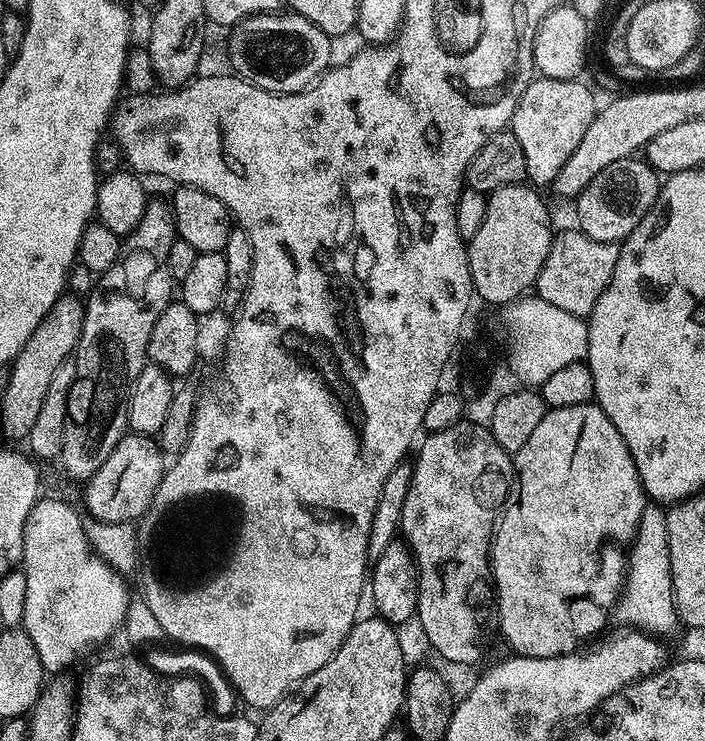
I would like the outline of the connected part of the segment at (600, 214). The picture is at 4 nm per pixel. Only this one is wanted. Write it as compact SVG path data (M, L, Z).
M631 155L624 160L610 162L610 166L599 172L590 182L590 186L586 186L575 197L579 231L598 242L623 242L654 206L661 183L661 177L643 158Z

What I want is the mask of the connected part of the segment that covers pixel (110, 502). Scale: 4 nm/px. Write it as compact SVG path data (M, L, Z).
M126 434L110 450L110 458L98 466L98 470L86 481L88 489L84 492L87 515L93 520L126 524L139 521L148 511L150 502L160 485L166 471L166 456L153 437L139 434Z

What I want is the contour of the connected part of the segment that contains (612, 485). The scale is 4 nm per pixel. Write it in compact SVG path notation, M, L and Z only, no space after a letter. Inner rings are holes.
M593 402L582 406L562 406L561 408L548 408L545 411L542 422L530 434L526 446L514 454L514 480L518 485L518 491L514 499L501 511L498 523L494 529L492 547L490 549L490 576L494 581L494 591L498 601L498 615L500 626L498 629L502 640L512 647L511 651L517 656L526 658L554 658L555 656L570 656L577 651L576 648L583 640L591 636L599 637L604 627L608 624L608 615L612 607L617 607L626 585L629 552L636 538L636 532L640 529L640 519L646 507L644 487L638 478L638 470L634 466L634 458L622 442L622 434L614 427L614 422L606 418L606 414L600 405Z

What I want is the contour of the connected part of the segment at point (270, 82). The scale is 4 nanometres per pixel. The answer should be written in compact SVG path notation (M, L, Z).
M295 14L287 15L279 18L252 16L235 25L230 32L232 37L228 40L228 56L232 59L231 71L273 94L303 92L304 89L311 88L333 63L333 37L318 30L318 26L314 26L314 22L306 18Z

